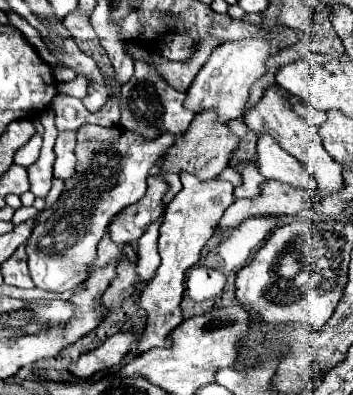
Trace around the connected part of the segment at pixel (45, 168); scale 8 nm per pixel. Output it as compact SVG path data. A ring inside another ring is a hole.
M48 109L40 115L40 121L44 125L44 143L42 143L42 151L40 151L40 157L36 163L32 163L28 169L32 173L28 173L28 179L30 179L30 191L36 195L36 197L46 197L50 187L52 187L52 163L54 163L54 139L58 135L56 127L54 127L54 111Z

